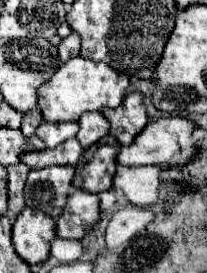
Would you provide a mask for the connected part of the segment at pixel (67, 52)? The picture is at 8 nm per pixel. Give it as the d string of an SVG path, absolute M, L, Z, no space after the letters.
M73 32L71 36L63 38L63 42L59 44L59 58L61 58L61 62L67 62L67 60L79 56L79 46L81 46L79 34Z

